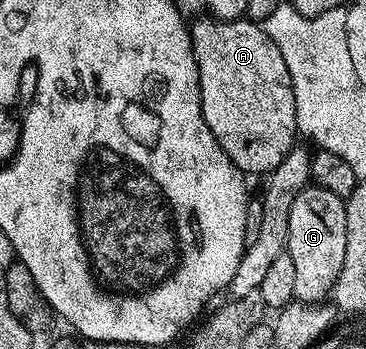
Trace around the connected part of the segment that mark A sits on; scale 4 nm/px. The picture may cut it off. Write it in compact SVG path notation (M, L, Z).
M201 16L194 22L191 39L199 68L203 120L238 171L268 175L299 138L295 96L283 52L275 48L264 25L244 17L218 20Z

